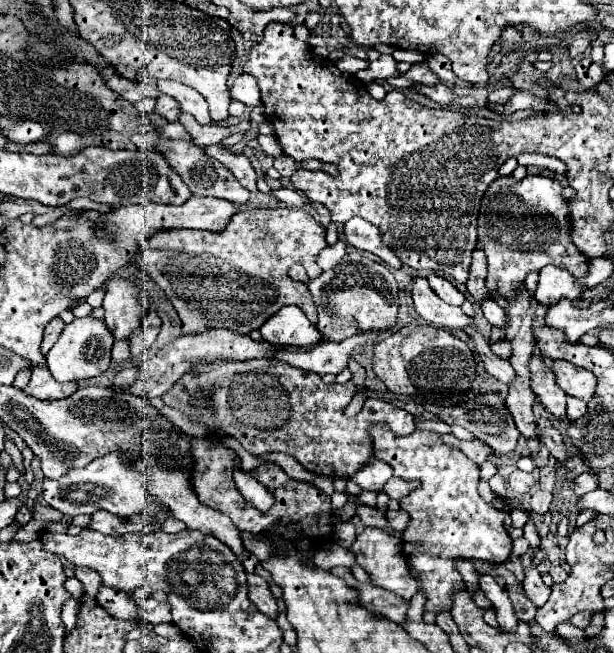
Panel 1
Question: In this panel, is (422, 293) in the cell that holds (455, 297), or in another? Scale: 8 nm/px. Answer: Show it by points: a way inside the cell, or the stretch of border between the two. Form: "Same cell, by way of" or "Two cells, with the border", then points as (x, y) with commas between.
Two cells, with the border (427, 278), (429, 285), (431, 286), (431, 289), (433, 289), (433, 291), (445, 303), (454, 306), (461, 306)

